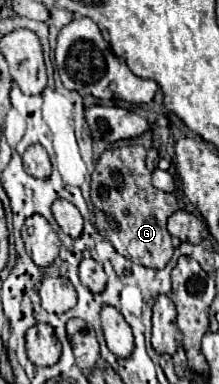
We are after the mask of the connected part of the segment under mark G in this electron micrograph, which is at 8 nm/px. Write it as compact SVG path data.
M123 145L103 151L91 175L91 203L99 233L117 253L143 267L163 269L173 255L167 219L181 211L181 207L173 193L157 191L151 185L151 171L145 167L145 155L147 151L141 145Z

